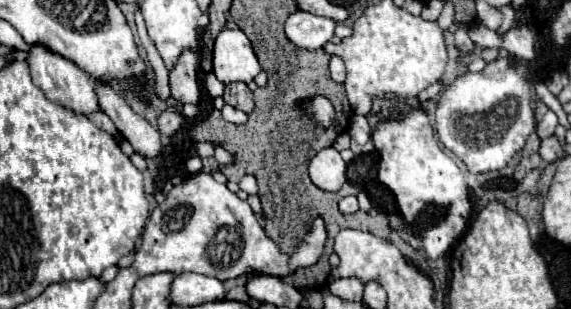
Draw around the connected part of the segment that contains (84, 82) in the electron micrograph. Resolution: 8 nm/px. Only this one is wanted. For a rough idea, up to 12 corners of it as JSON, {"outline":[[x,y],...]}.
{"outline":[[31,44],[33,84],[75,112],[99,110],[89,74]]}

